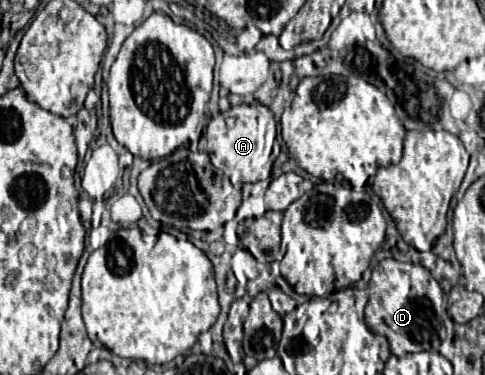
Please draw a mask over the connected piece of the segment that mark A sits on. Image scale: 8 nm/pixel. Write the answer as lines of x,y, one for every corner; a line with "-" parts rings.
241,104
221,112
207,124
198,149
209,154
211,164
221,170
233,185
256,183
272,176
274,162
281,152
276,137
277,123
267,106

